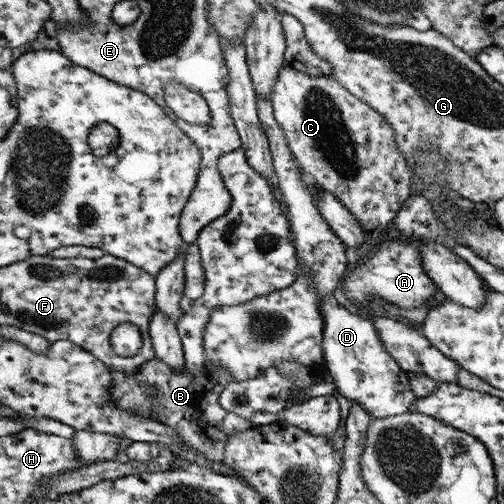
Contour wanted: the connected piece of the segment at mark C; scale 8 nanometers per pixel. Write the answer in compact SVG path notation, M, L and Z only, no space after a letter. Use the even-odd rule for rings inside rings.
M285 65L274 83L270 101L275 110L276 121L288 138L288 149L302 171L311 174L317 184L331 192L357 218L366 233L394 220L408 197L411 196L412 169L399 153L396 130L386 121L384 114L356 98L348 89L330 76L316 77Z

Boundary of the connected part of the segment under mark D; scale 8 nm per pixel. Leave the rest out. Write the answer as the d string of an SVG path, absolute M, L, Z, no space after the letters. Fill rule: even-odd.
M326 295L321 300L321 315L324 319L323 353L325 368L328 369L329 374L334 379L334 385L338 388L339 393L350 402L355 402L367 410L372 420L396 416L405 412L416 412L415 400L417 396L410 390L409 374L402 370L386 352L372 321L349 312L336 301L334 295Z

